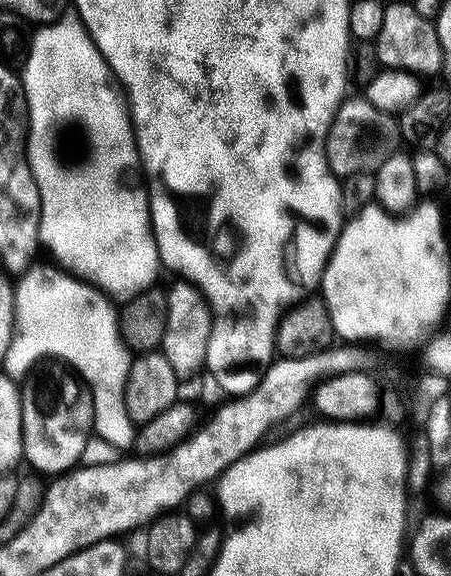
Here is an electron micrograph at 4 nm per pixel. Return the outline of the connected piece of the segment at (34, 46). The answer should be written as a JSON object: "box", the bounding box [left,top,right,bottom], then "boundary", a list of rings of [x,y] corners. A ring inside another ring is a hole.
{"box":[20,16,160,299],"boundary":[[[63,16],[56,22],[42,24],[37,27],[38,30],[28,42],[28,53],[25,55],[26,67],[20,70],[22,79],[22,91],[26,93],[26,113],[28,115],[28,157],[32,176],[37,181],[38,191],[40,192],[40,236],[39,243],[43,247],[50,249],[50,254],[55,263],[64,270],[69,270],[71,274],[95,285],[99,290],[115,299],[126,298],[133,299],[135,296],[143,294],[145,290],[151,289],[158,278],[160,263],[158,260],[158,245],[154,239],[154,227],[150,225],[150,195],[148,193],[147,183],[144,181],[144,171],[142,169],[142,159],[138,156],[138,139],[134,137],[134,124],[130,121],[130,108],[126,101],[125,93],[121,86],[118,85],[114,73],[111,72],[110,66],[104,60],[104,56],[96,48],[96,44],[91,40],[90,33],[84,28],[84,24],[78,21],[74,16]],[[80,116],[86,122],[92,139],[92,149],[96,156],[92,158],[92,165],[84,168],[84,172],[64,174],[54,158],[54,153],[50,151],[50,138],[52,137],[52,122],[62,118],[75,118]]]}

